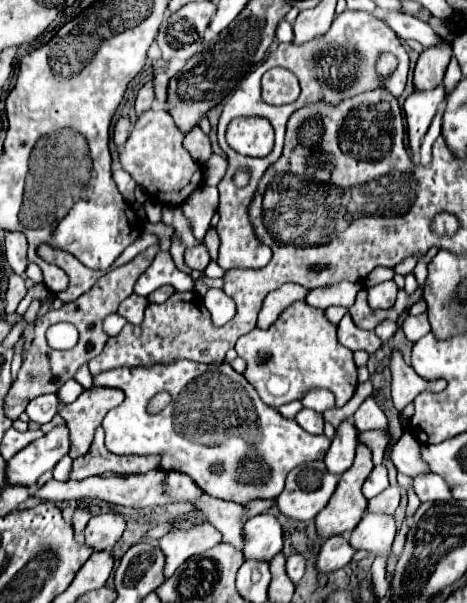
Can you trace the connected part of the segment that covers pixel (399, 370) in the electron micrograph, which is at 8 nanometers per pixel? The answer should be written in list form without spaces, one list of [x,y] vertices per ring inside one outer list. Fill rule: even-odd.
[[[400,352],[392,354],[390,370],[392,370],[392,402],[398,410],[410,404],[420,392],[440,392],[446,388],[444,380],[436,380],[436,382],[424,380],[422,382],[416,370],[402,360]]]

